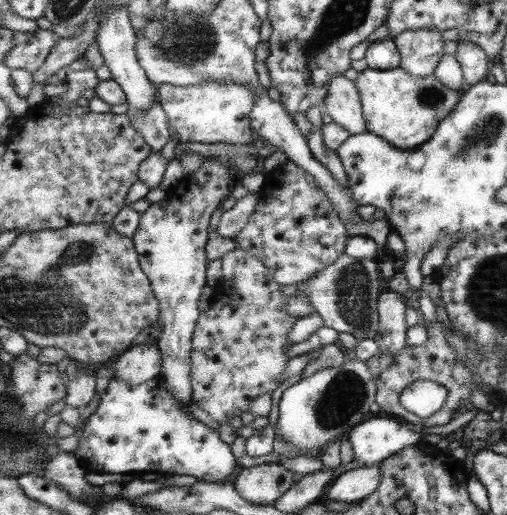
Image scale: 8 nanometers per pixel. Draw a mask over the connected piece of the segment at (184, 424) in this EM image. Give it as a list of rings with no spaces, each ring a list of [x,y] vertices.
[[[112,377],[101,401],[87,419],[83,427],[75,429],[79,434],[78,447],[74,454],[87,472],[105,472],[111,474],[156,473],[162,476],[188,474],[208,483],[231,480],[231,474],[237,470],[238,459],[233,456],[230,444],[221,440],[217,431],[191,417],[190,412],[183,412],[176,398],[158,379],[139,386]]]

